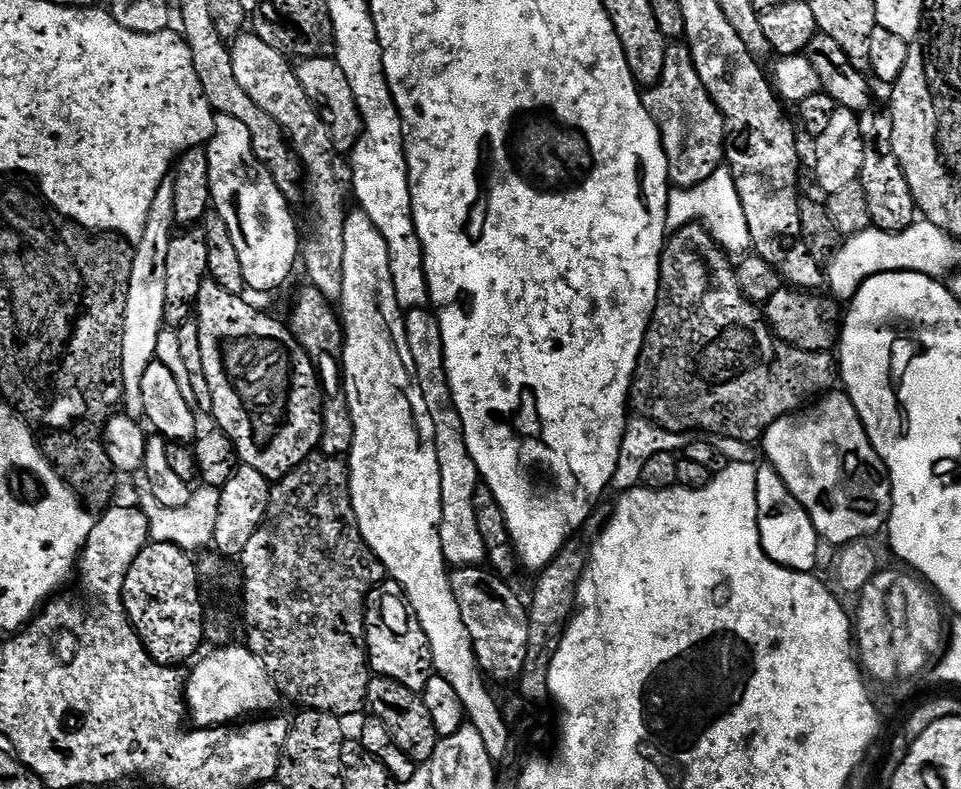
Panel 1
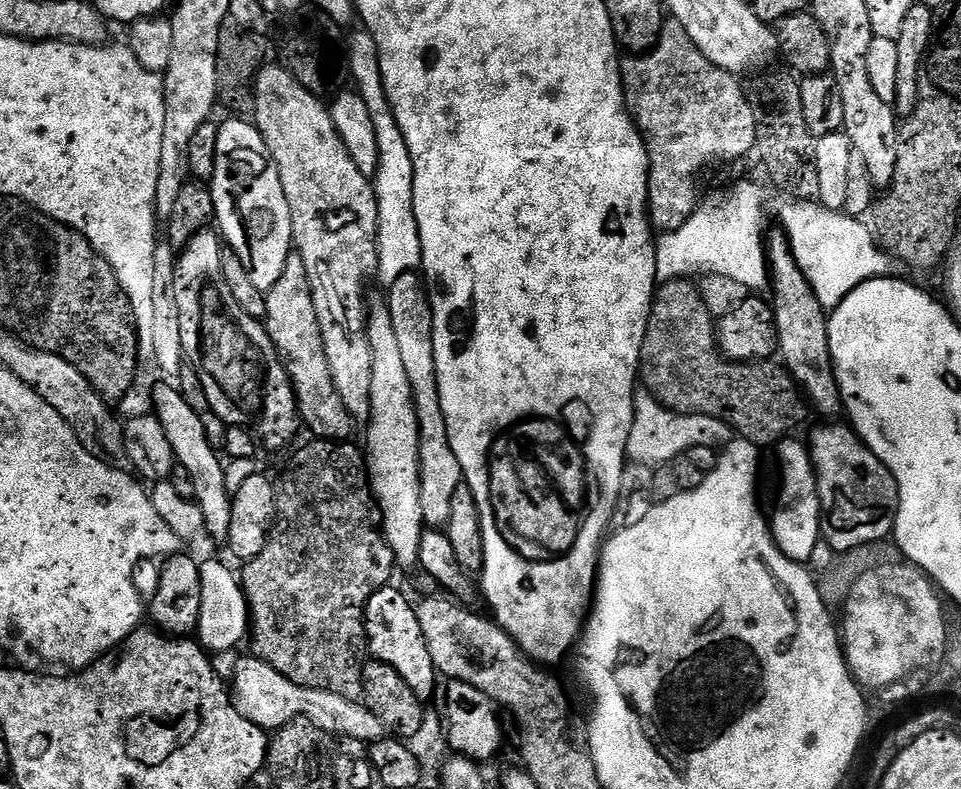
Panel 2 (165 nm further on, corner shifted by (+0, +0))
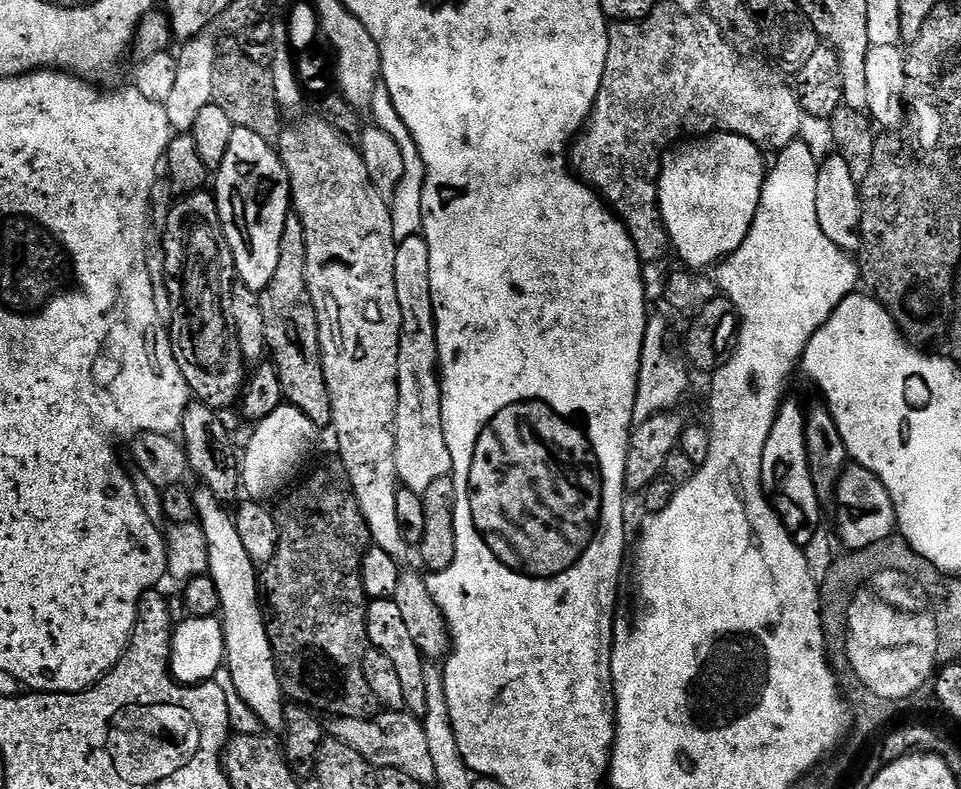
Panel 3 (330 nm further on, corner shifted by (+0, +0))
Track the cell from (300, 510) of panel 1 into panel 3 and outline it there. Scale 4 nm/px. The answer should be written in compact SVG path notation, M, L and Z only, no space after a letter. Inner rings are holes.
M332 458L318 465L302 480L279 501L280 509L275 509L280 535L278 550L259 573L262 596L268 607L268 637L274 650L276 668L280 671L280 685L289 701L305 705L317 713L329 712L332 718L370 720L382 708L378 698L374 698L374 690L370 690L370 682L366 682L362 666L364 651L370 646L370 601L362 586L360 567L372 544L372 535L366 526L366 518L362 518L350 478L339 459Z

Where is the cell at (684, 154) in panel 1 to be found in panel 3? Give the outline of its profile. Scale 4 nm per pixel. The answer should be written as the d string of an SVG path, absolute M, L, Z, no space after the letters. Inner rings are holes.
M671 2L657 3L654 11L645 20L622 20L609 27L606 70L602 70L602 86L598 86L598 98L592 107L592 115L589 116L587 124L584 125L582 131L570 145L570 168L578 177L580 183L593 189L596 195L608 205L611 211L615 212L616 217L626 226L626 230L634 242L634 250L638 250L638 258L645 265L658 263L664 255L669 255L670 252L668 231L662 222L660 203L656 200L658 198L658 186L660 185L660 161L663 153L685 138L710 136L714 132L729 132L754 142L765 153L779 154L782 149L790 146L801 135L800 127L806 123L806 117L800 108L793 85L791 83L783 84L779 80L781 77L771 67L768 67L769 69L755 68L754 65L747 64L743 59L747 60L737 49L732 47L731 42L724 37L722 30L718 30L718 26L709 16L684 12L681 8L673 6Z

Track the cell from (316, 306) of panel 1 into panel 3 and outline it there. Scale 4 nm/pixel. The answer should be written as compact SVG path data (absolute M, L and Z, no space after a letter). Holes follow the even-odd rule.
M289 214L286 226L282 226L282 242L274 278L270 278L268 285L258 295L262 318L266 321L267 351L281 380L283 399L292 407L302 410L302 414L306 414L306 418L310 418L317 429L327 429L332 423L332 407L322 370L318 318L306 282L306 234L295 214Z

